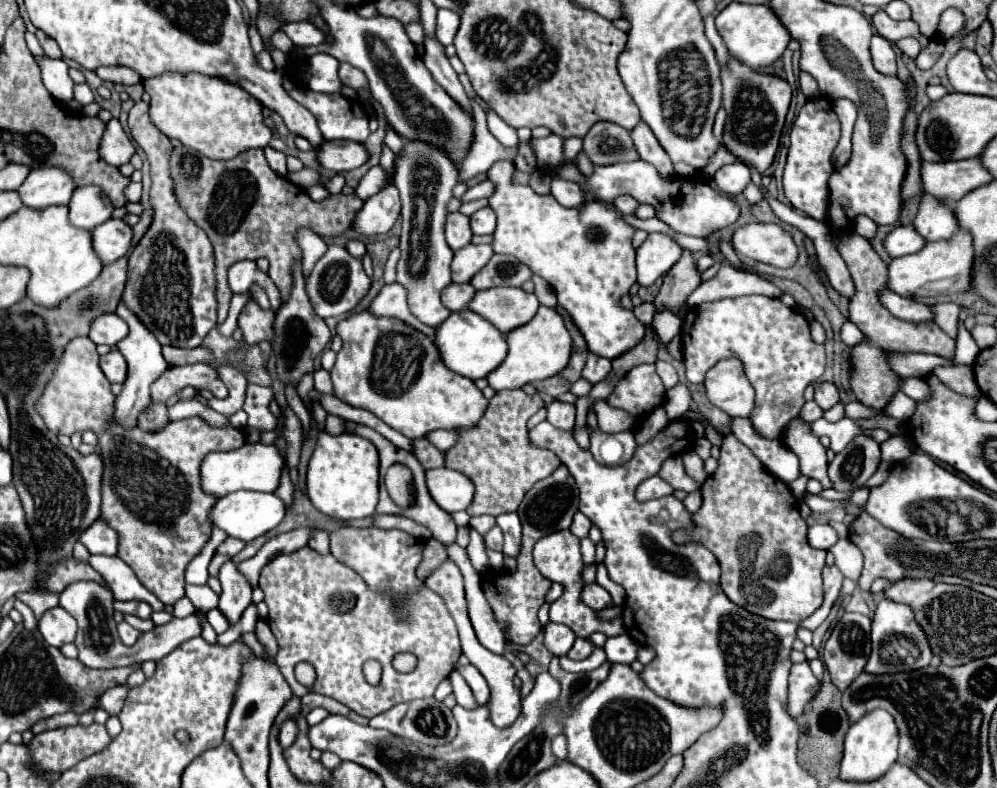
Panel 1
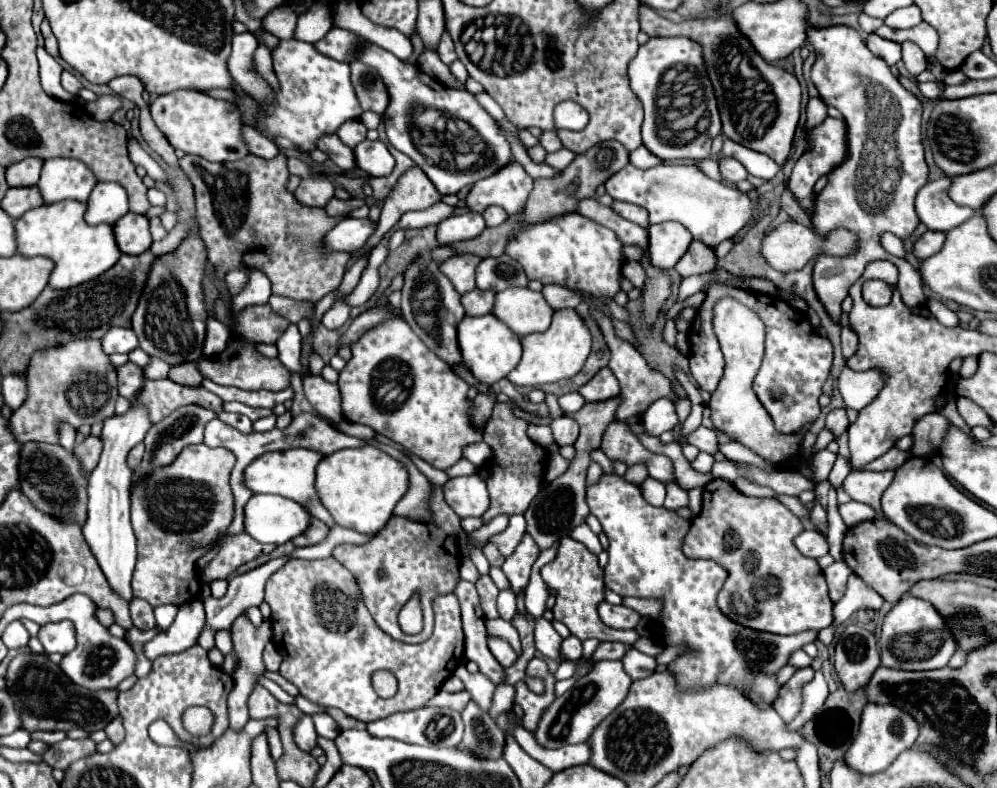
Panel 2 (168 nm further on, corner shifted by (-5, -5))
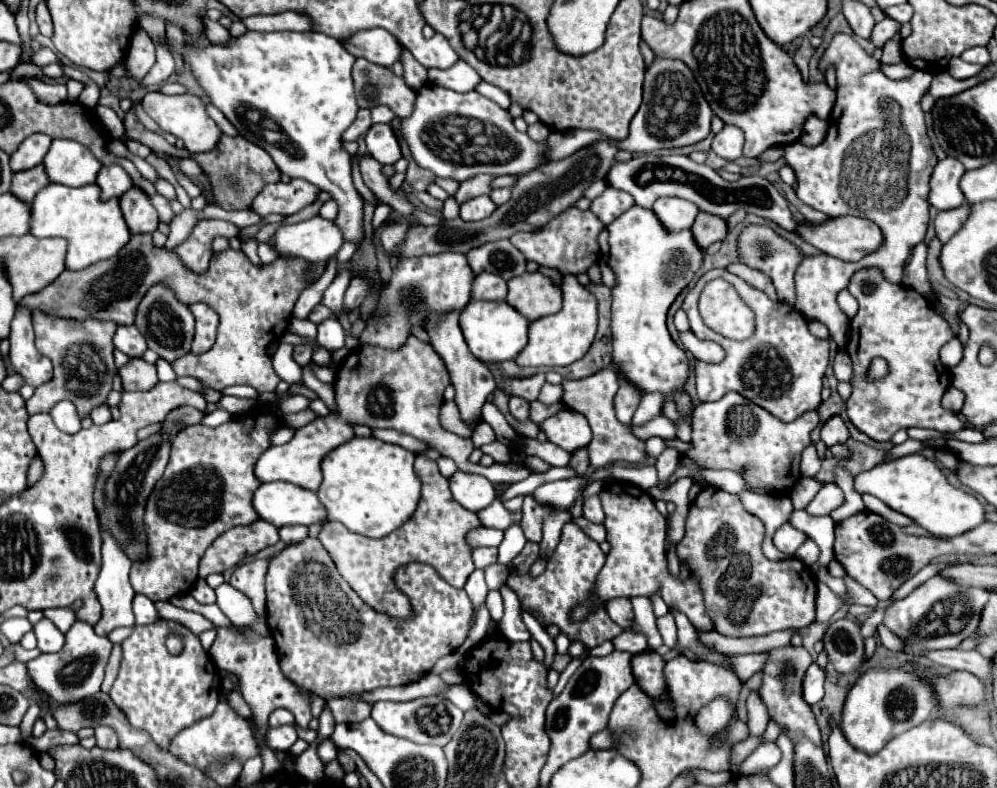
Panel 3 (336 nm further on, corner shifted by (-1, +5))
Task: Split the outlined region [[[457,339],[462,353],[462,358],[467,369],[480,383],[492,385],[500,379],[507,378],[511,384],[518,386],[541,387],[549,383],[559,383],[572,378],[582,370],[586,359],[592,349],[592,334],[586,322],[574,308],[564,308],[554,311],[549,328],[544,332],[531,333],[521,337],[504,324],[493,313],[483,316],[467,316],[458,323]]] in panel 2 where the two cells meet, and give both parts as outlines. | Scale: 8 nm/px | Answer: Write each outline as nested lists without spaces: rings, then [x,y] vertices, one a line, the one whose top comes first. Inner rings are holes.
[[[574,308],[554,311],[549,328],[544,332],[531,333],[521,337],[523,353],[518,365],[508,374],[511,384],[541,387],[549,383],[559,383],[572,378],[582,370],[592,349],[592,334],[586,322]]]
[[[493,313],[483,316],[465,315],[465,318],[458,323],[457,339],[467,369],[477,381],[483,384],[492,385],[500,379],[507,378],[520,362],[523,353],[521,336]]]

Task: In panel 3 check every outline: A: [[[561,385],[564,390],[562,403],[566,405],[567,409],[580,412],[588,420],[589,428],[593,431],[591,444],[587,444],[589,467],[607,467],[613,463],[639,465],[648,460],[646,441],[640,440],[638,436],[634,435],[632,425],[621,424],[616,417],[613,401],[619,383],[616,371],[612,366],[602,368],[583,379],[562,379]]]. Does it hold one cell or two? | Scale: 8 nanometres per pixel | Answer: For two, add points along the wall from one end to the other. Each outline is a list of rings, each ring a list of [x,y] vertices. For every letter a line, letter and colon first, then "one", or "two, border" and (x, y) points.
A: one

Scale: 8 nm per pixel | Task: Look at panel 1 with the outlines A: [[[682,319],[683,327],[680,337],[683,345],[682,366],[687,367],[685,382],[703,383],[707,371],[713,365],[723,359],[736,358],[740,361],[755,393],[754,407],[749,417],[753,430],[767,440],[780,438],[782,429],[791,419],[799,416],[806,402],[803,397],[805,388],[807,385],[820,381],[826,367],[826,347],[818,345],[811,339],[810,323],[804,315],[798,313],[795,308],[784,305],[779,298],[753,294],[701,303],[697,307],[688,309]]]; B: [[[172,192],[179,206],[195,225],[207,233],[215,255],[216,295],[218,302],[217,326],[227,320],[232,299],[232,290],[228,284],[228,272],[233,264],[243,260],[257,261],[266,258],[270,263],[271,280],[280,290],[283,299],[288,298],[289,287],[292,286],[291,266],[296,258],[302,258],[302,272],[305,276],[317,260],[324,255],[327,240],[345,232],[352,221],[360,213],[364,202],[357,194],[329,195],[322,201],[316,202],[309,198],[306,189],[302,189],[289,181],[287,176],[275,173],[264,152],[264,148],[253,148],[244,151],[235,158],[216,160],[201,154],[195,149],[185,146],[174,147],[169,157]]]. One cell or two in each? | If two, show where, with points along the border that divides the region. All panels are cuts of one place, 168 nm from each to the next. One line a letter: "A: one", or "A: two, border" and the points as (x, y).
A: one
B: two, border (327, 239), (308, 226), (300, 226), (293, 237), (298, 244), (302, 257)

